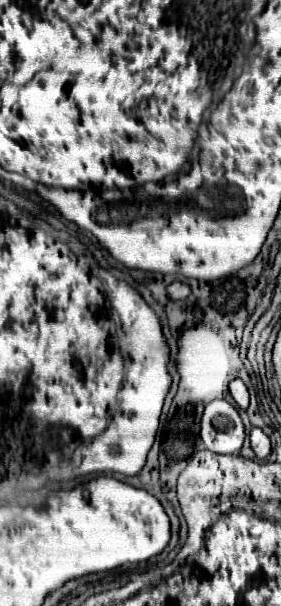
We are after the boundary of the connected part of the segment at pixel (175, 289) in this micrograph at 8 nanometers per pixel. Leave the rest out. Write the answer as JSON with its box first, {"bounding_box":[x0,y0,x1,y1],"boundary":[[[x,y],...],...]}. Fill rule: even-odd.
{"bounding_box":[167,281,191,301],"boundary":[[[175,281],[175,283],[171,283],[171,285],[167,287],[167,295],[169,295],[169,299],[173,299],[173,301],[187,299],[187,295],[189,295],[189,293],[191,293],[189,285],[185,285],[185,283],[179,283],[179,281]]]}

